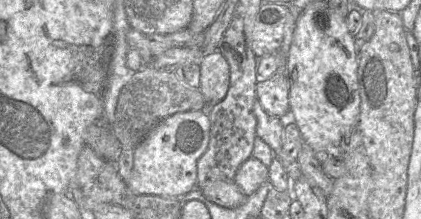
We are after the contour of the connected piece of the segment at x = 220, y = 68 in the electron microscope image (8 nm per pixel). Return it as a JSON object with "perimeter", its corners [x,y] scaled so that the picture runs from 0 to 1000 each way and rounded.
{"perimeter":[[[520,233],[489,237],[475,288],[475,420],[492,479],[525,466],[544,406],[546,311]]]}

